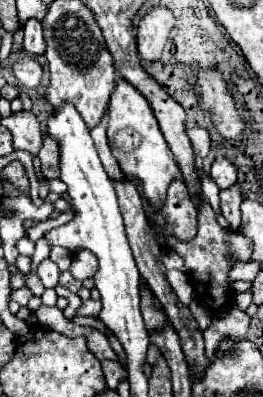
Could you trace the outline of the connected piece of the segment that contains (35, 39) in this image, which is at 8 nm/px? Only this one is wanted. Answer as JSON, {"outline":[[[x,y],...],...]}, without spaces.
{"outline":[[[29,21],[27,25],[23,25],[23,31],[25,31],[23,49],[35,57],[43,55],[45,53],[45,39],[43,39],[43,31],[41,31],[41,23]]]}

